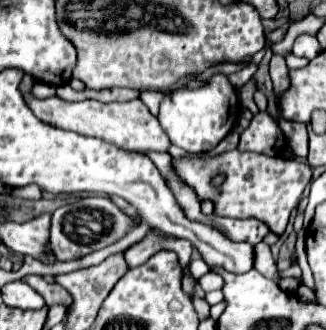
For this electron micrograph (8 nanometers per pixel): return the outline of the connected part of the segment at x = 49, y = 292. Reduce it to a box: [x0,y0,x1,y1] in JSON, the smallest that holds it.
[24,274,72,308]

